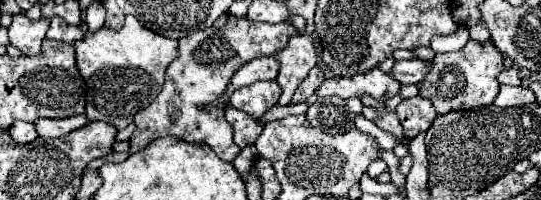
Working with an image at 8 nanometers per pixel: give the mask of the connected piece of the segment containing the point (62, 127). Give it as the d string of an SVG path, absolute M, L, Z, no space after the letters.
M77 115L77 117L67 117L67 119L41 119L35 121L35 129L39 133L39 137L61 137L73 129L79 129L87 123L85 115Z

